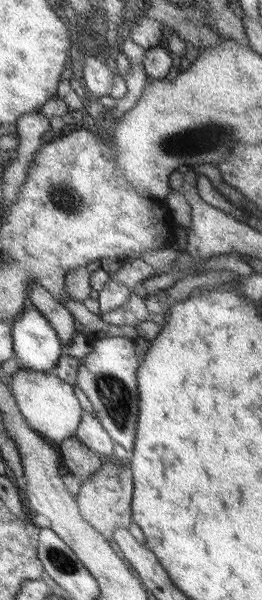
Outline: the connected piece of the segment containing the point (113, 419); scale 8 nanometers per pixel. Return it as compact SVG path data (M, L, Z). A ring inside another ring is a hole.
M120 336L94 339L88 354L80 361L76 375L76 386L91 403L92 412L102 429L112 441L120 444L125 451L132 451L135 440L135 426L138 414L138 391L136 370L140 360L134 354L134 340Z

